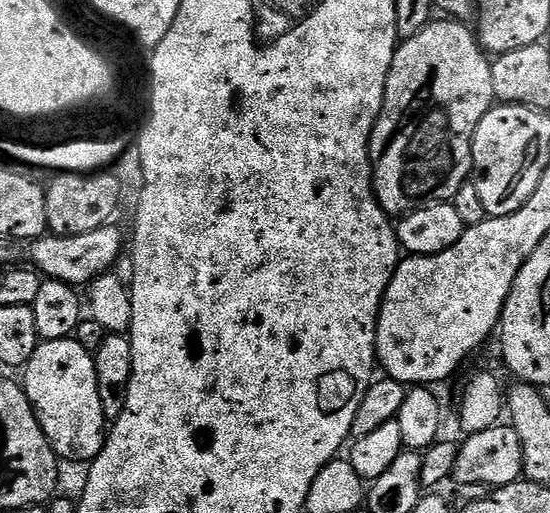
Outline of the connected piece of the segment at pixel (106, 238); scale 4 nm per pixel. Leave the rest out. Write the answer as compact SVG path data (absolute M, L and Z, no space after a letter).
M109 223L98 227L98 231L86 231L86 235L73 237L45 235L31 242L31 264L49 281L61 281L73 287L91 286L92 282L109 272L125 252L126 233L124 237L123 231L114 226L115 224Z

